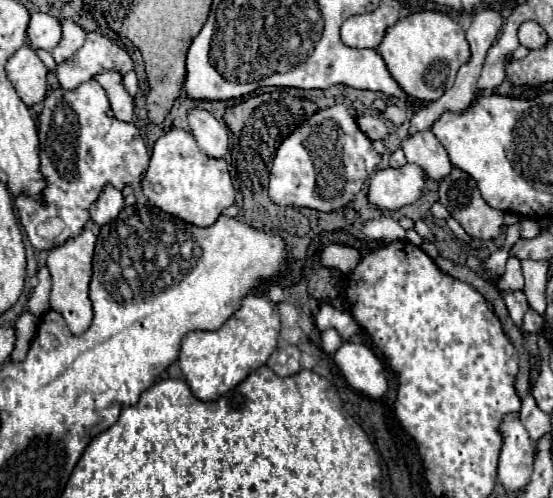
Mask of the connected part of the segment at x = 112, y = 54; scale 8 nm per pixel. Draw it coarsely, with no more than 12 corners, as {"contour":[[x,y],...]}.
{"contour":[[96,31],[58,65],[60,87],[72,91],[94,75],[134,69],[130,53]]}

